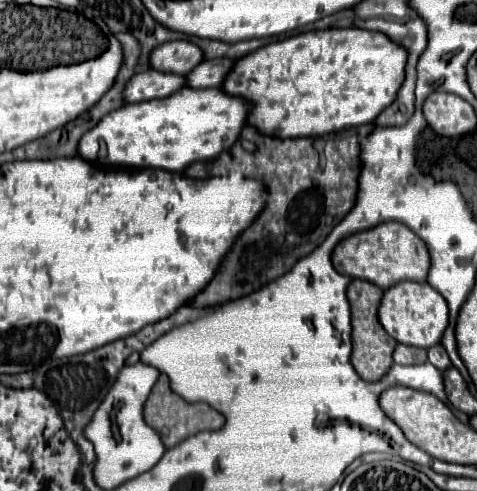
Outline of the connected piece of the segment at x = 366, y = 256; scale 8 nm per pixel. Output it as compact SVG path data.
M394 221L382 223L370 231L360 231L340 241L340 245L336 245L332 253L332 263L338 273L348 275L352 279L376 283L382 289L390 289L400 281L424 283L430 271L430 255L426 243L406 225Z

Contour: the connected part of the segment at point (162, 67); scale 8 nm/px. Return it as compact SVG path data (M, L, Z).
M170 41L156 47L150 55L150 65L156 71L188 75L204 61L204 51L190 41Z

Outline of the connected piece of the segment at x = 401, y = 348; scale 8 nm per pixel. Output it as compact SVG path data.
M398 345L394 351L394 363L398 365L420 365L426 361L428 361L428 355L424 349L412 349L408 345Z

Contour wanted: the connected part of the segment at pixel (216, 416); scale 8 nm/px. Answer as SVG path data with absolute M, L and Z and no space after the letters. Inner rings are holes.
M162 373L158 383L154 385L146 405L144 405L144 419L146 423L156 429L164 441L164 445L170 449L170 447L176 447L180 441L184 441L186 437L192 437L200 431L206 431L206 429L220 429L224 425L224 415L220 415L216 409L212 409L210 405L206 403L188 403L184 401L180 395L176 395L172 389L170 389L170 381L168 377Z

